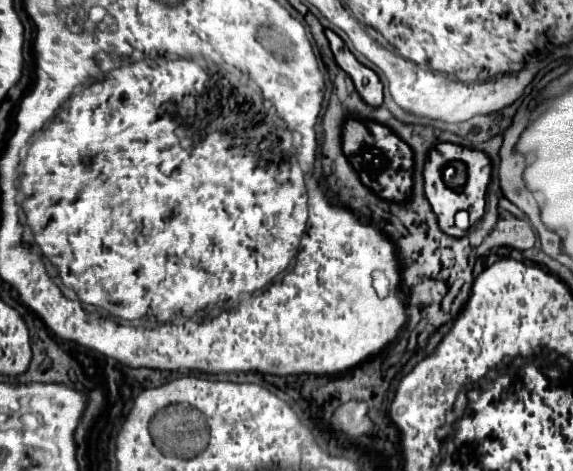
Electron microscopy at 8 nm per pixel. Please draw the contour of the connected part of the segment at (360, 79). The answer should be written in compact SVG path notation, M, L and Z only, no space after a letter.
M326 29L326 37L330 41L330 47L332 47L332 53L336 57L336 63L340 65L340 69L344 69L350 75L350 79L354 81L356 91L362 97L362 101L366 105L370 105L370 107L380 107L382 105L382 83L380 83L378 75L372 69L364 67L352 55L348 51L348 47L344 45L344 41L336 33Z

